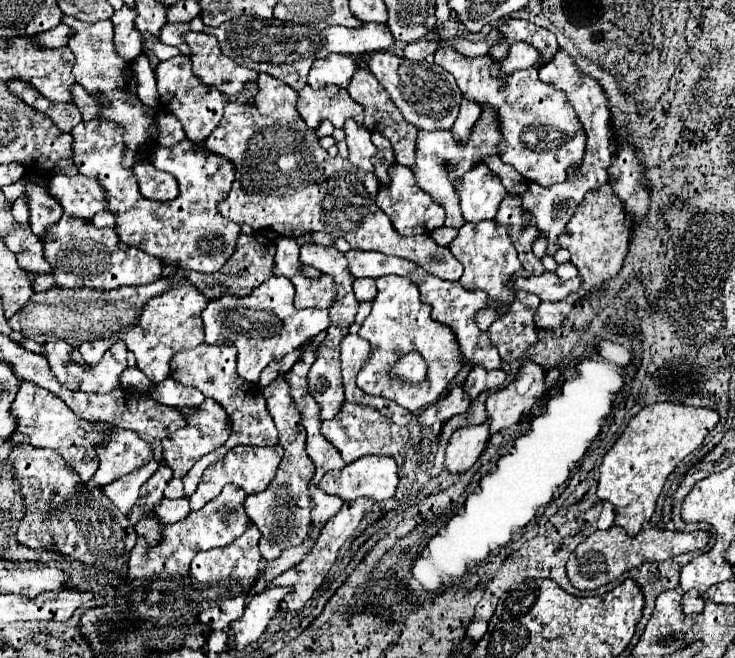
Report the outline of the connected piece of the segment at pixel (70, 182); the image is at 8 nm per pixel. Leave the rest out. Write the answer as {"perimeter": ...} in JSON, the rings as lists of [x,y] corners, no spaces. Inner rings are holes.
{"perimeter":[[[58,174],[50,178],[50,194],[54,194],[54,198],[62,202],[66,214],[86,220],[90,220],[106,204],[102,186],[98,186],[94,178],[86,178],[82,174]]]}

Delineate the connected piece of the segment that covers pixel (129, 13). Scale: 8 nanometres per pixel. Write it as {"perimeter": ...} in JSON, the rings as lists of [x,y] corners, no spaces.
{"perimeter":[[[122,6],[120,10],[114,12],[114,16],[110,18],[114,24],[114,46],[116,52],[126,60],[132,62],[142,54],[142,38],[140,32],[134,26],[134,18],[136,18],[136,10],[130,6]]]}

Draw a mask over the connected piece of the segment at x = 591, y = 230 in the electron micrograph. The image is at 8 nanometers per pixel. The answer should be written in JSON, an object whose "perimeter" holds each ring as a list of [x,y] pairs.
{"perimeter":[[[610,184],[586,192],[586,198],[578,204],[578,210],[574,210],[564,232],[558,236],[558,246],[570,252],[572,264],[576,264],[578,274],[584,278],[580,296],[600,290],[606,282],[618,276],[628,254],[630,234],[632,226],[630,222],[626,222],[626,214],[622,214],[622,206],[618,206],[618,198],[614,198],[614,190],[610,190]]]}

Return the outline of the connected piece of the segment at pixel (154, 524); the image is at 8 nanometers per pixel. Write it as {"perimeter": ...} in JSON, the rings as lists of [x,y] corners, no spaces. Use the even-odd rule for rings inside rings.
{"perimeter":[[[146,516],[146,518],[142,518],[142,520],[134,526],[134,530],[136,530],[138,536],[142,536],[142,538],[146,540],[146,544],[148,544],[150,548],[154,548],[154,546],[158,546],[160,540],[162,540],[164,524],[162,524],[156,516]]]}

